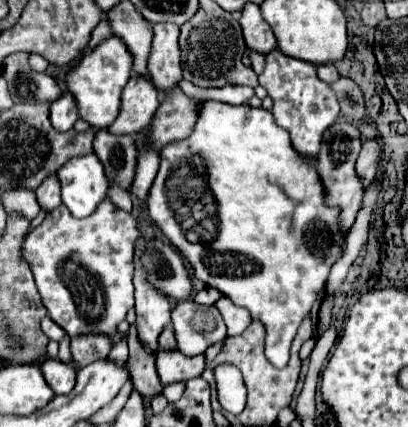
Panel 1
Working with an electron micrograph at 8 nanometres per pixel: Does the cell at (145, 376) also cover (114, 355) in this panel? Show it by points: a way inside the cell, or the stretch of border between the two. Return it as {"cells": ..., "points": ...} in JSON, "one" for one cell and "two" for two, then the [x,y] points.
{"cells":"two","points":[[126,336],[127,345],[129,345],[129,359],[126,365]]}

